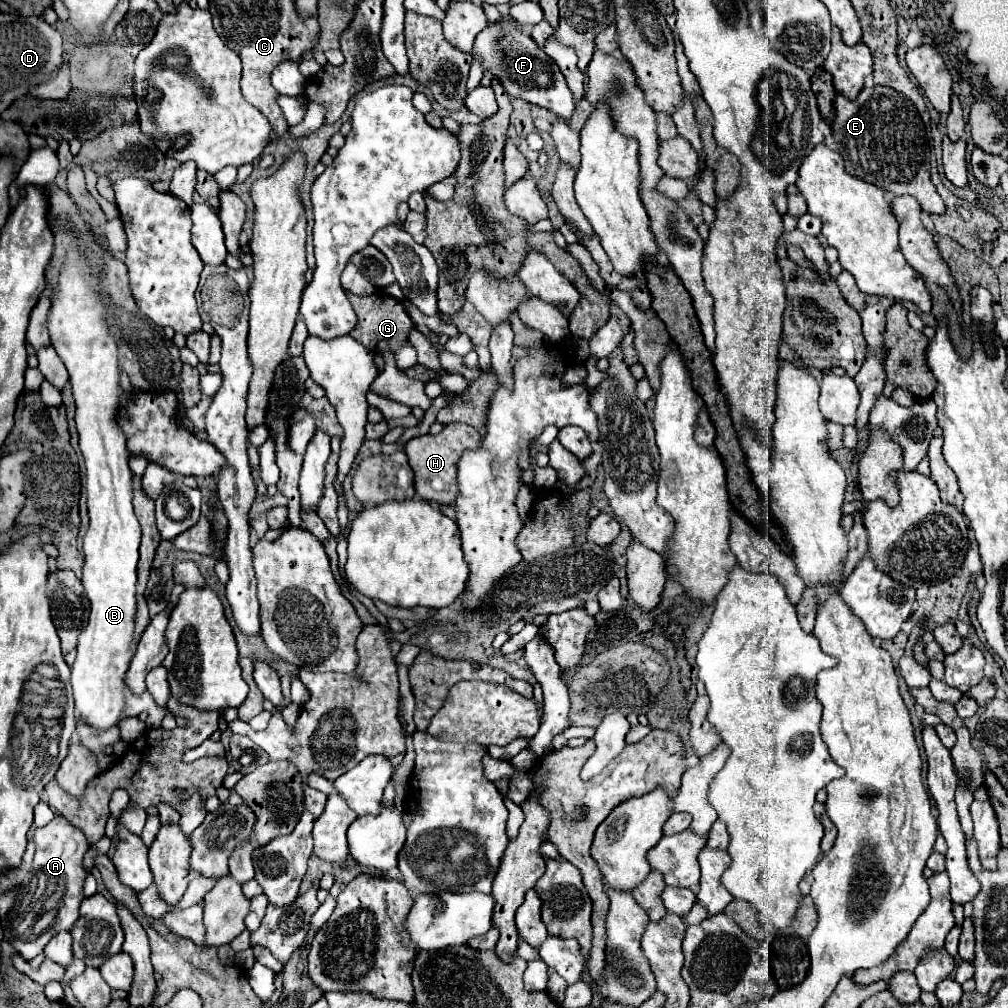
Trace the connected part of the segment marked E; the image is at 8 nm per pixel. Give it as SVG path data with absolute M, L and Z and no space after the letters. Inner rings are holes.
M865 86L855 100L849 100L843 94L835 94L833 108L835 108L835 118L831 122L831 134L835 138L837 152L845 160L845 170L849 174L869 184L877 184L893 196L909 194L921 204L921 210L929 214L945 212L945 204L929 180L929 158L927 156L931 156L931 150L925 138L925 126L923 122L915 120L917 108L913 106L909 98L905 98L901 92L887 88L887 86Z

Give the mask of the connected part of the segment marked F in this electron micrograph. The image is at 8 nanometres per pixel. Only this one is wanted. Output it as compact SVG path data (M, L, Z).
M499 22L497 26L487 26L477 38L473 46L473 56L483 60L483 66L495 74L495 78L505 86L507 94L513 98L519 96L531 104L551 110L559 118L571 118L575 112L575 98L567 88L567 82L559 70L559 66L529 38L519 26L509 26Z

